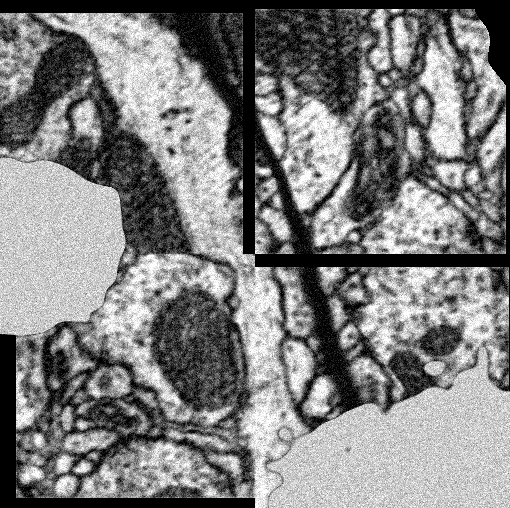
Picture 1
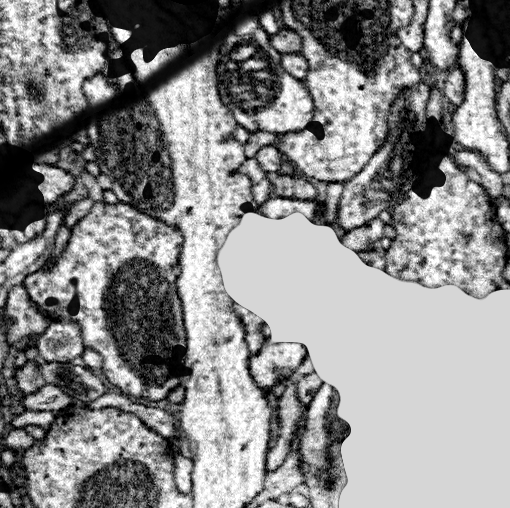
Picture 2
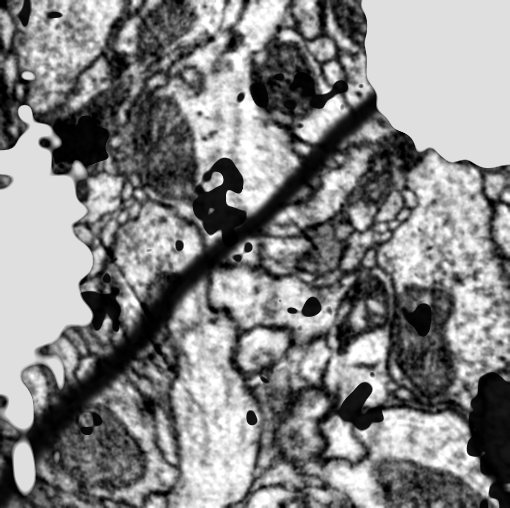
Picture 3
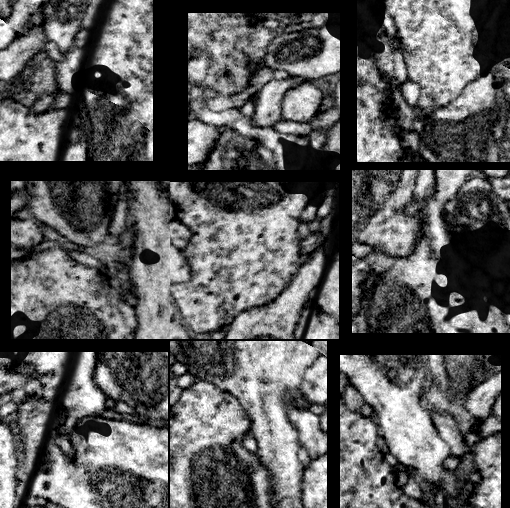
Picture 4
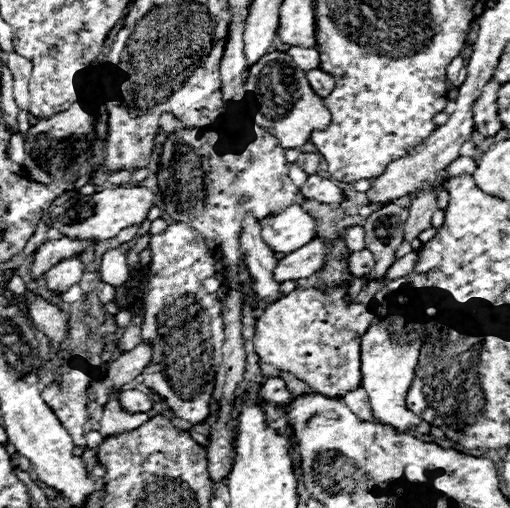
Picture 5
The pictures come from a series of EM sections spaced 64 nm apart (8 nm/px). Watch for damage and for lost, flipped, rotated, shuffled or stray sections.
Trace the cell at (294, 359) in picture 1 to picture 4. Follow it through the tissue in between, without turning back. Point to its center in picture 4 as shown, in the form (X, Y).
(319, 443)

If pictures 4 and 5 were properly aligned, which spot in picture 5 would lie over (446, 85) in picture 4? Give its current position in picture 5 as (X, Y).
(53, 99)

